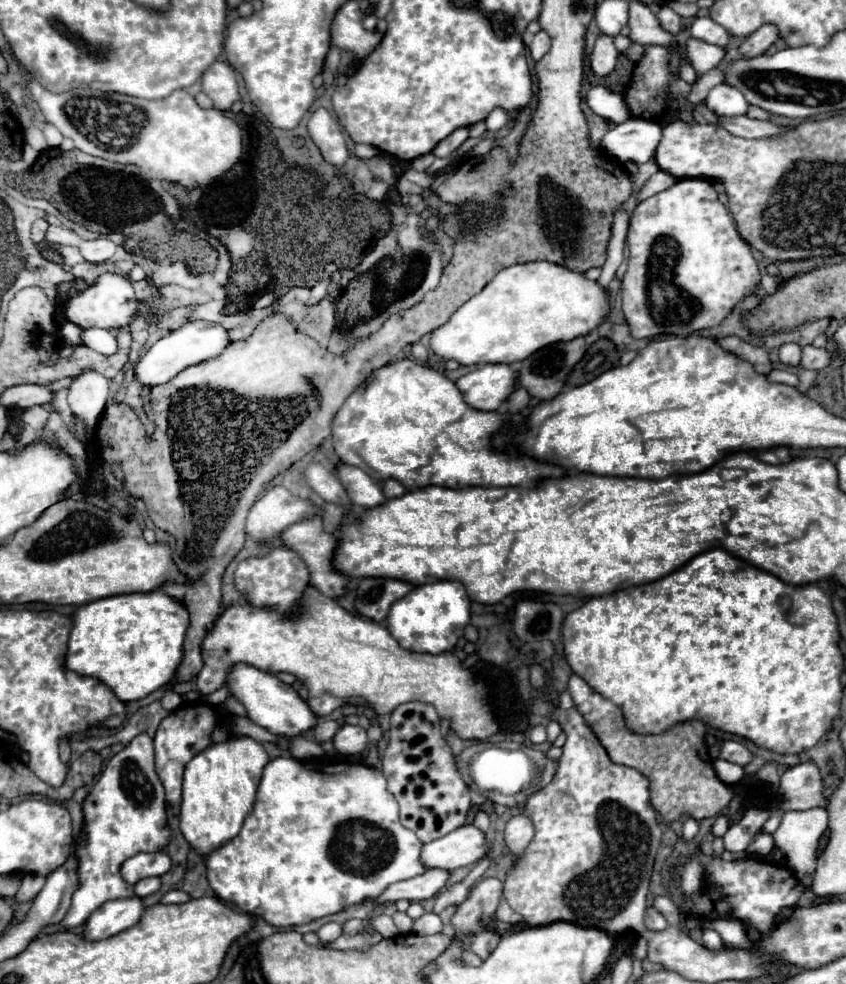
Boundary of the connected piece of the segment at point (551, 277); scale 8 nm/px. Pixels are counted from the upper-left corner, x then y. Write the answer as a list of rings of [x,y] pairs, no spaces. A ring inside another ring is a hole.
[[[527,262],[503,268],[477,296],[465,302],[447,324],[437,328],[431,334],[431,350],[449,360],[457,360],[459,364],[491,364],[491,362],[505,362],[515,364],[529,358],[533,352],[557,344],[569,342],[579,336],[587,336],[591,330],[599,328],[611,312],[609,292],[607,288],[599,286],[597,280],[589,280],[581,272],[573,272],[565,266],[553,262]]]

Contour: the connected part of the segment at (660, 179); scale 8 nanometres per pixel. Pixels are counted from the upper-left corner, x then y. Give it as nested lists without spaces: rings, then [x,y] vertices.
[[[657,172],[657,174],[653,174],[653,176],[641,186],[641,190],[637,192],[637,202],[643,202],[643,200],[651,198],[653,194],[667,190],[667,188],[671,188],[673,184],[675,184],[675,178],[673,178],[671,174],[667,174],[667,172]]]

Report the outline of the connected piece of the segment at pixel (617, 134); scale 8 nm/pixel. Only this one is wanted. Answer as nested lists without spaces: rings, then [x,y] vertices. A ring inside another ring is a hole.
[[[629,118],[627,122],[623,124],[615,124],[605,136],[603,140],[599,142],[599,150],[605,152],[607,156],[613,156],[617,158],[619,162],[637,162],[637,164],[643,164],[647,160],[651,160],[655,156],[655,150],[657,150],[657,144],[661,140],[661,126],[657,122],[651,122],[651,120],[641,120],[641,118]]]

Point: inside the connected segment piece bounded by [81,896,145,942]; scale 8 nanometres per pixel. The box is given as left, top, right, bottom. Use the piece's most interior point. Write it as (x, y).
(114, 916)

